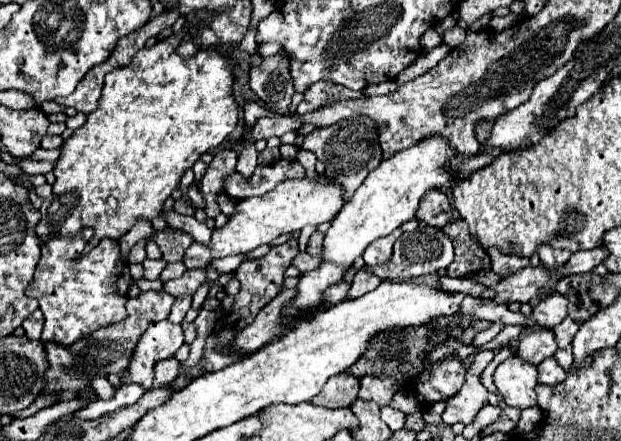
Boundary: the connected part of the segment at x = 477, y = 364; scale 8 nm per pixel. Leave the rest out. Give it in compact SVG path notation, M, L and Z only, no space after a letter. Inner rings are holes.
M481 349L475 355L475 359L471 361L471 365L467 369L467 381L463 383L463 389L457 395L453 395L453 399L447 401L447 407L443 413L445 425L453 425L453 423L469 425L469 423L473 423L479 409L491 399L491 393L481 383L481 373L491 363L493 355L495 353L489 349Z

